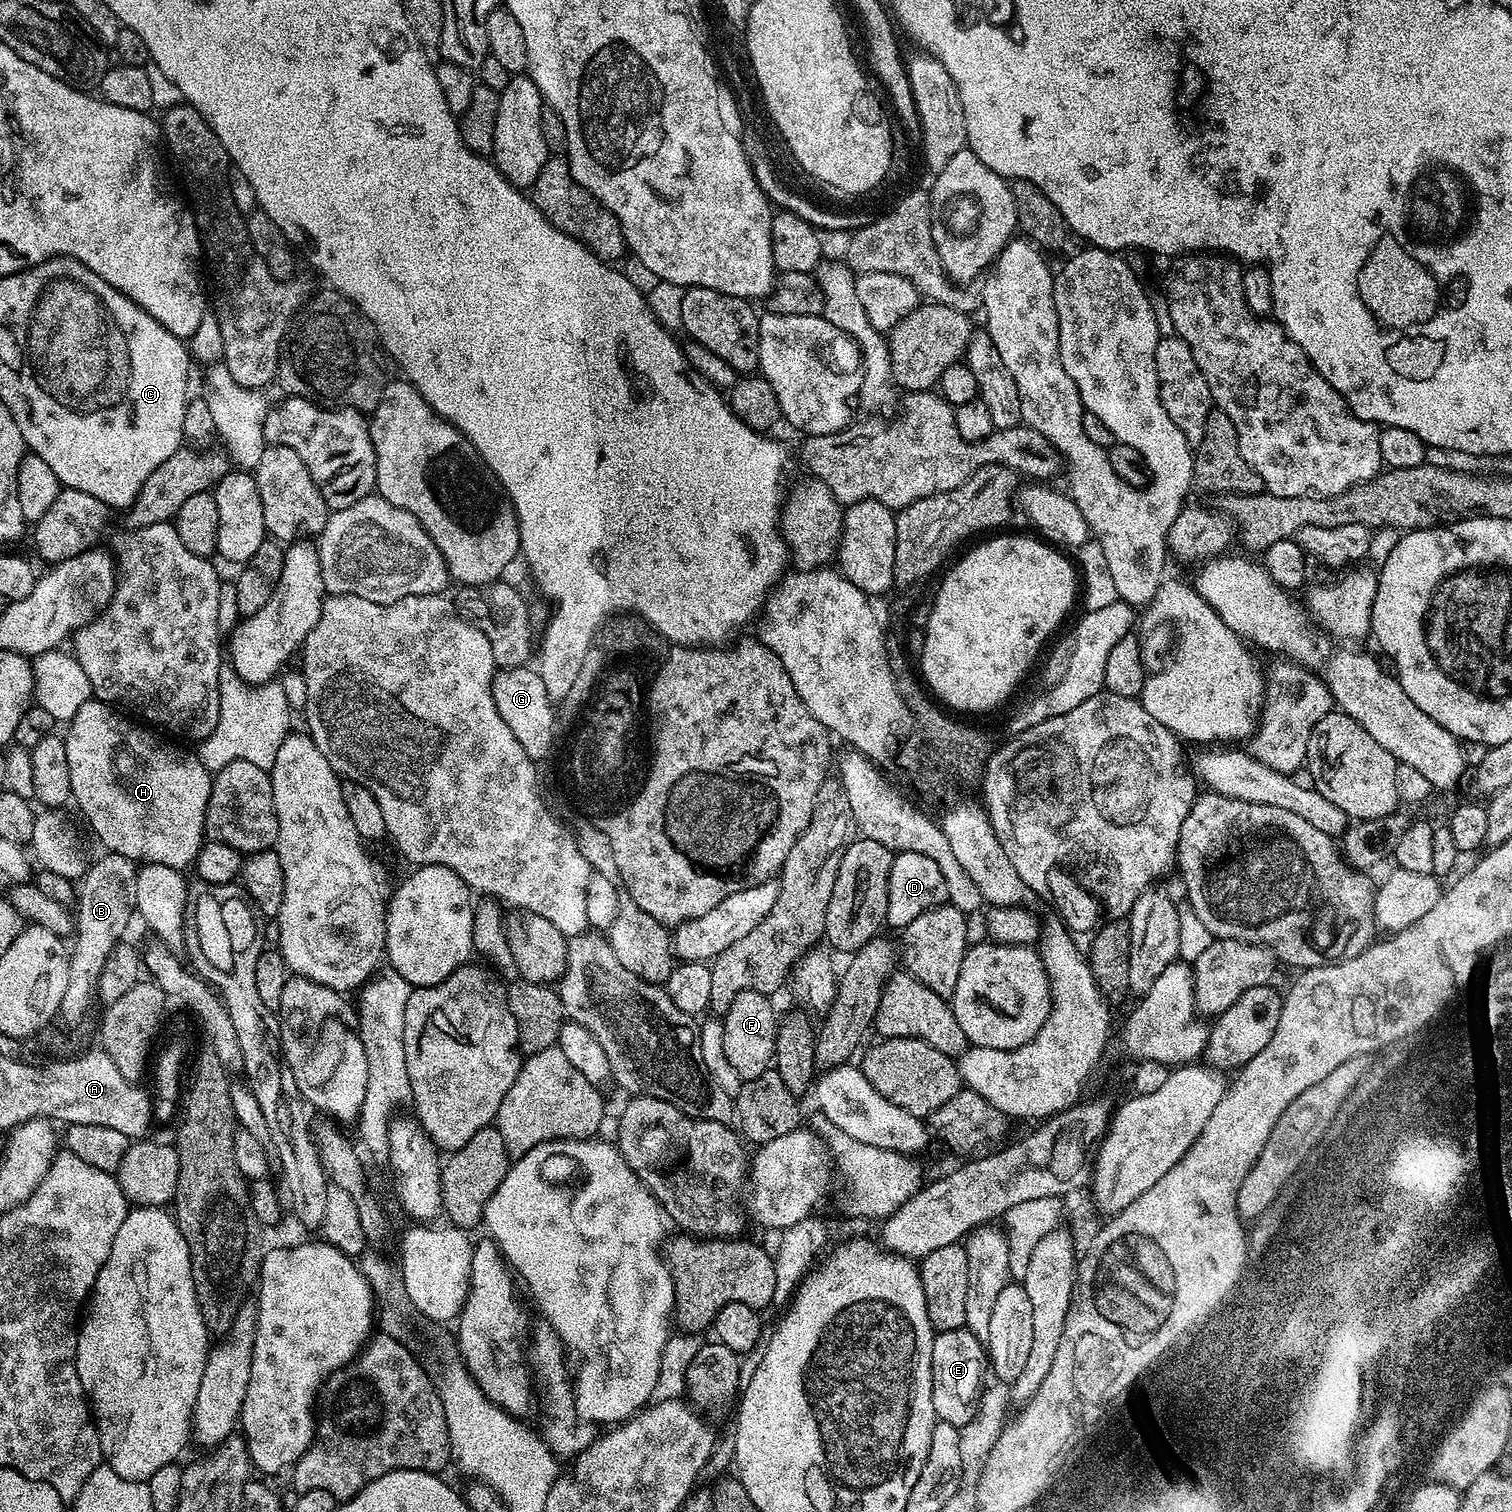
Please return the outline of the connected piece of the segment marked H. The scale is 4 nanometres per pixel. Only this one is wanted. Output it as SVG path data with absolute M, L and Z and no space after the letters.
M91 698L80 706L63 733L66 742L66 762L70 766L72 800L80 807L92 832L105 844L105 849L141 865L161 864L171 868L188 870L196 863L198 850L206 839L204 835L204 811L210 802L213 773L202 766L195 751L175 748L155 736L157 733L124 718L111 705Z

